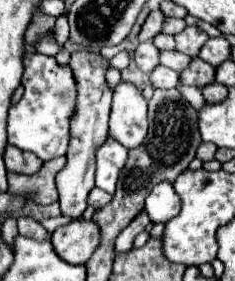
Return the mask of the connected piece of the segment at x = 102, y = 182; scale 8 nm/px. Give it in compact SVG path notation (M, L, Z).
M108 135L104 145L100 145L96 149L96 187L114 193L116 191L116 179L120 169L124 167L128 157L128 149L124 145L118 145L118 141L112 141L112 137Z

